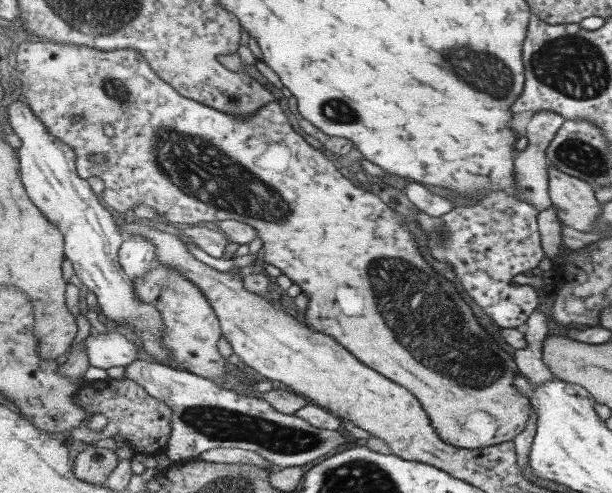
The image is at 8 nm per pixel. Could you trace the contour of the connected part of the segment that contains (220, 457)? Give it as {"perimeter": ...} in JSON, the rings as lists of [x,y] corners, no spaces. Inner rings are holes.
{"perimeter":[[[215,447],[202,453],[199,458],[213,463],[250,463],[268,469],[271,473],[281,470],[280,466],[276,466],[272,461],[265,459],[256,451],[237,447]]]}

